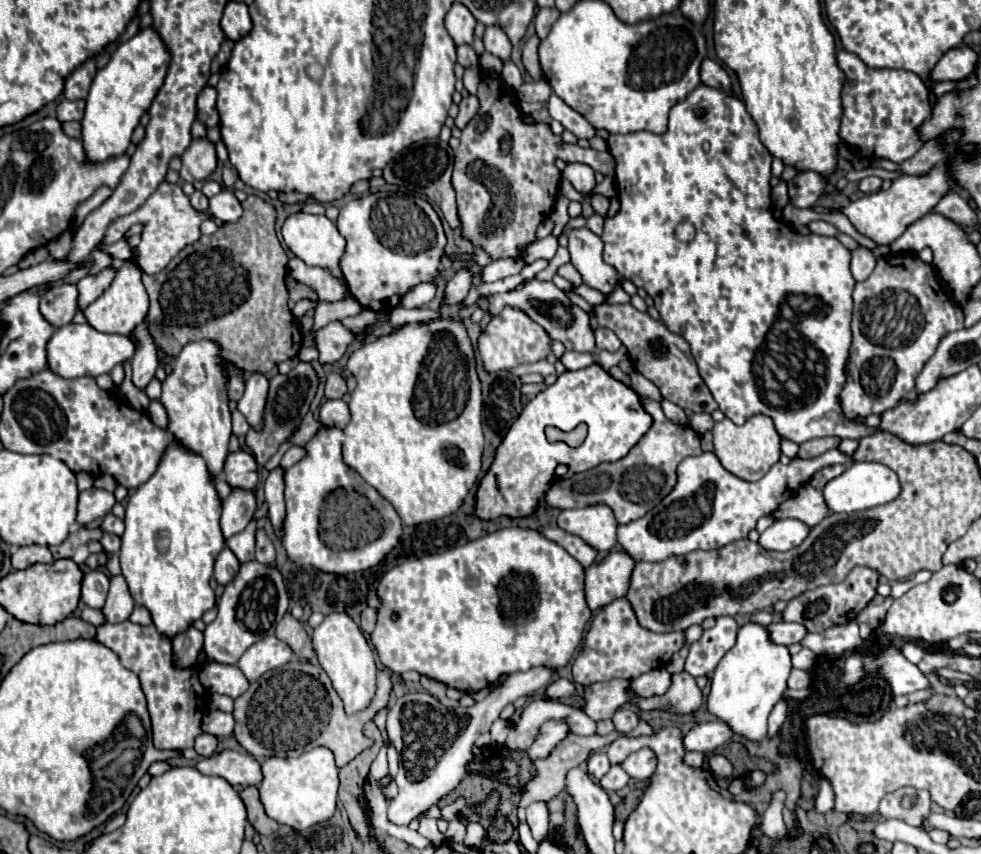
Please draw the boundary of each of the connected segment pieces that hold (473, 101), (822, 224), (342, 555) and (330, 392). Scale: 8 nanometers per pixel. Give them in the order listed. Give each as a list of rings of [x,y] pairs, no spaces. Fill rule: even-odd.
[[[468,95],[466,99],[462,99],[462,103],[458,107],[460,107],[460,113],[454,119],[454,123],[456,123],[458,129],[464,129],[468,125],[468,121],[474,117],[474,113],[478,111],[478,99],[476,99],[476,95]]]
[[[812,221],[808,223],[808,229],[816,235],[826,235],[826,237],[834,237],[838,233],[838,229],[828,221]]]
[[[320,427],[308,441],[308,455],[286,469],[286,521],[284,549],[298,565],[310,565],[326,573],[356,573],[378,565],[402,535],[402,519],[396,509],[372,489],[342,459],[344,431]]]
[[[330,373],[326,379],[326,399],[342,399],[348,393],[346,381],[338,373]]]

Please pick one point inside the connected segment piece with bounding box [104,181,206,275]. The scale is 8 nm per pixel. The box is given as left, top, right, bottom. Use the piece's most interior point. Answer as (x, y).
(168, 216)

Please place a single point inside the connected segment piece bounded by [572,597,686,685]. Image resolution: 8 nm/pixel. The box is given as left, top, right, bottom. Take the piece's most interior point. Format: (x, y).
(617, 645)

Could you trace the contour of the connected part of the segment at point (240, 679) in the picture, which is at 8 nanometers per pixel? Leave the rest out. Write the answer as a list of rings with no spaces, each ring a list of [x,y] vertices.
[[[224,663],[204,665],[204,669],[200,669],[200,681],[208,691],[222,693],[232,699],[236,699],[250,687],[248,679],[236,665],[224,665]]]

